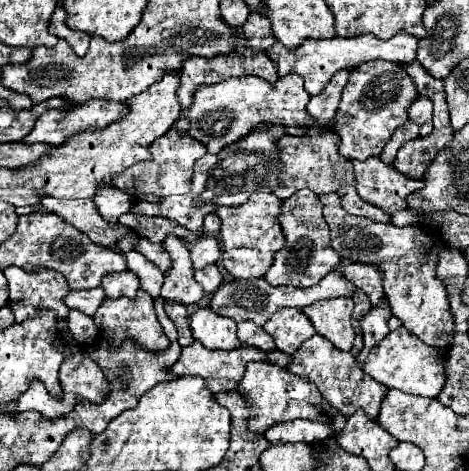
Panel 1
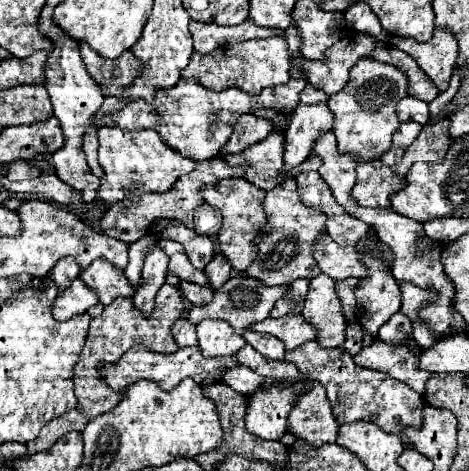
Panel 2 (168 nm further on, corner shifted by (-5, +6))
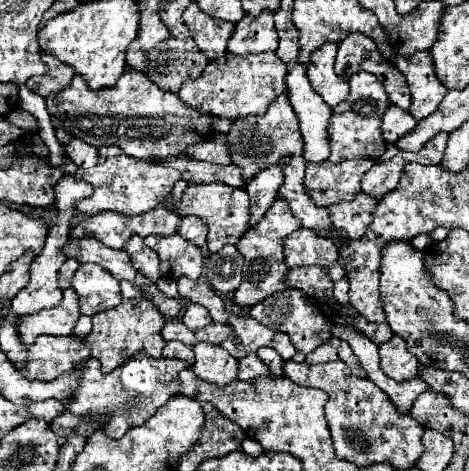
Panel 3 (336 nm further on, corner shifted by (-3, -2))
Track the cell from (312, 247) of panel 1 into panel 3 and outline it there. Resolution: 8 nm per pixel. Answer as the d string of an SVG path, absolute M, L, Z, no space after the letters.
M277 198L273 202L273 206L269 208L269 212L263 216L263 220L257 226L249 228L249 232L245 232L245 236L241 236L241 240L237 242L237 250L245 258L245 280L241 282L241 286L237 288L237 292L231 298L231 302L235 306L239 306L239 308L253 306L253 304L261 302L265 296L287 290L287 286L283 284L283 278L289 268L283 258L283 238L289 236L299 226L301 226L299 220L293 218L293 214L289 212L289 206L285 206L285 200Z

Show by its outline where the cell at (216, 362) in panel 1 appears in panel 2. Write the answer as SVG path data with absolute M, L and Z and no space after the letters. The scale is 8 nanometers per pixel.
M135 346L131 348L131 352L127 352L117 364L109 364L107 368L103 368L103 378L107 380L107 384L113 390L121 390L127 388L129 384L147 378L147 380L155 380L163 390L171 390L173 386L177 386L183 378L193 378L197 384L207 386L211 382L219 382L223 376L219 372L229 370L237 364L235 356L217 356L217 358L209 358L205 360L203 354L199 352L199 346L191 346L191 348L179 348L175 354L157 354L147 350L145 346Z

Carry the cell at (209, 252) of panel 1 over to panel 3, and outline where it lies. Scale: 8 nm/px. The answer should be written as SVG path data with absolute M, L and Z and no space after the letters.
M179 234L171 236L147 236L145 246L157 252L161 260L161 276L177 278L177 276L189 276L191 280L197 280L203 272L203 254L197 246L183 240Z

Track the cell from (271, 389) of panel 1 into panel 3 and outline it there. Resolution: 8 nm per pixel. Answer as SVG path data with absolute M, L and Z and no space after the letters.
M249 354L241 360L237 360L237 366L239 366L239 372L237 372L239 380L251 380L257 376L273 376L271 370L263 364L263 360L257 358L255 354Z

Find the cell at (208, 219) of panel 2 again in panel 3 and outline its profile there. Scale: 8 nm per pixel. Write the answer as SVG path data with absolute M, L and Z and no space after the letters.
M197 216L183 218L181 224L177 226L177 232L179 232L179 236L183 236L185 240L189 240L195 246L203 246L205 244L207 228L205 228L205 224Z

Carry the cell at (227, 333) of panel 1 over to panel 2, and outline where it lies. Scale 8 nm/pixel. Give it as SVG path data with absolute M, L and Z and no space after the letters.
M203 320L197 326L197 336L205 358L237 354L247 344L225 320Z

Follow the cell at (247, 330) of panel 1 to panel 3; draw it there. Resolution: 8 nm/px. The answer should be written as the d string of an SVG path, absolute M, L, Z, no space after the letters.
M261 348L261 350L257 350L257 356L267 364L267 368L275 376L283 376L283 360L281 360L281 356L273 348Z

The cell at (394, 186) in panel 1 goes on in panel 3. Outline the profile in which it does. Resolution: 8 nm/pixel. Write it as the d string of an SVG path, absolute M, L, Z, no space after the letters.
M359 192L355 200L351 202L339 202L327 208L331 216L331 228L333 232L317 232L319 236L331 238L331 240L357 240L363 236L365 228L373 222L373 208L377 206L377 200L373 196L367 196Z

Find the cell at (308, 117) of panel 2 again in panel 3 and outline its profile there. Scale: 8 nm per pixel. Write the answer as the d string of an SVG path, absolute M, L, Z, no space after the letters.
M275 164L263 172L259 172L251 184L247 186L247 194L249 194L249 208L251 208L251 216L253 216L253 224L249 226L257 226L261 222L261 216L265 216L265 212L271 208L277 190L281 186L283 180L283 166Z

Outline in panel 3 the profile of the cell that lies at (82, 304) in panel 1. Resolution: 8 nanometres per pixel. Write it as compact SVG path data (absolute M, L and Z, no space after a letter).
M73 288L63 290L63 300L55 308L47 308L29 316L17 316L19 340L29 346L37 336L69 336L71 328L79 320L79 304Z

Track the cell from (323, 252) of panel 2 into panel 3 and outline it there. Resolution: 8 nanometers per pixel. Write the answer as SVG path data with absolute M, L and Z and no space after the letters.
M297 228L291 232L283 242L283 252L289 268L321 266L329 270L333 280L345 276L345 270L337 260L337 244L333 244L333 240L315 236L315 232L309 232L307 228Z

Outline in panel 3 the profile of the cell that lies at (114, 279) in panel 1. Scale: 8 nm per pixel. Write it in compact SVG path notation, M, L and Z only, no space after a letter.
M81 264L73 276L73 288L79 296L79 310L85 316L95 316L101 310L111 310L121 300L119 282L97 264Z

